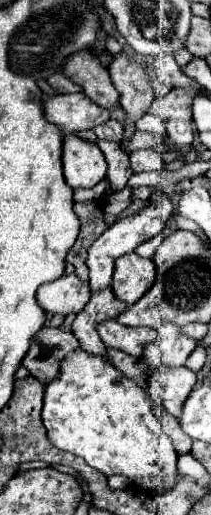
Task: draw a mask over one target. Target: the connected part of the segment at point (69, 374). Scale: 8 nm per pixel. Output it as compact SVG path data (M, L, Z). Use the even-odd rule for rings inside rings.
M80 349L74 351L74 355L66 355L66 359L62 359L58 377L44 385L42 423L54 447L82 457L90 467L106 475L124 475L140 489L164 493L172 489L178 479L178 453L172 439L162 431L154 407L156 403L152 401L150 393L144 387L138 387L138 383L132 379L126 379L126 375L122 375L122 371L118 371L108 357L102 359L102 355L88 355L88 351Z

